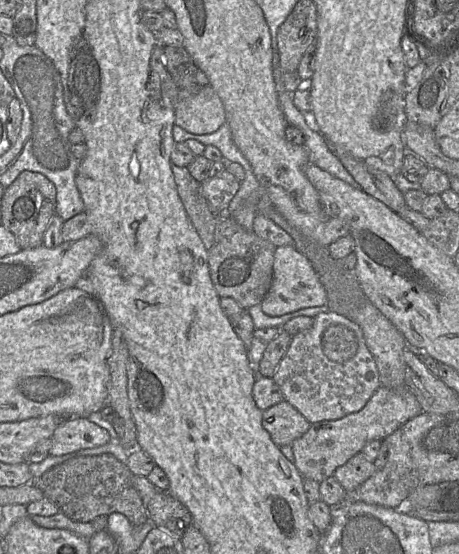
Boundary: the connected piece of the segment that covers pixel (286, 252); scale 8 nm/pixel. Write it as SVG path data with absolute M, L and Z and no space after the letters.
M294 246L277 247L274 253L273 281L270 290L261 303L263 312L278 317L294 311L326 305L327 292L309 259Z

